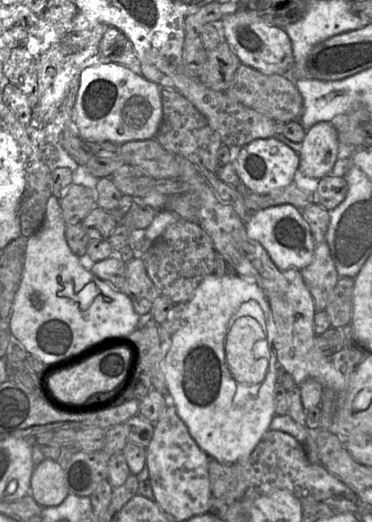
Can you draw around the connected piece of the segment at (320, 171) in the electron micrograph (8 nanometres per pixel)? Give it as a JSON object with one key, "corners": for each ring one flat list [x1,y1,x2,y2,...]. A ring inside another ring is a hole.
{"corners":[[318,122,306,129,299,151,299,170,307,178,319,180,331,174,340,148,337,127,332,122]]}

